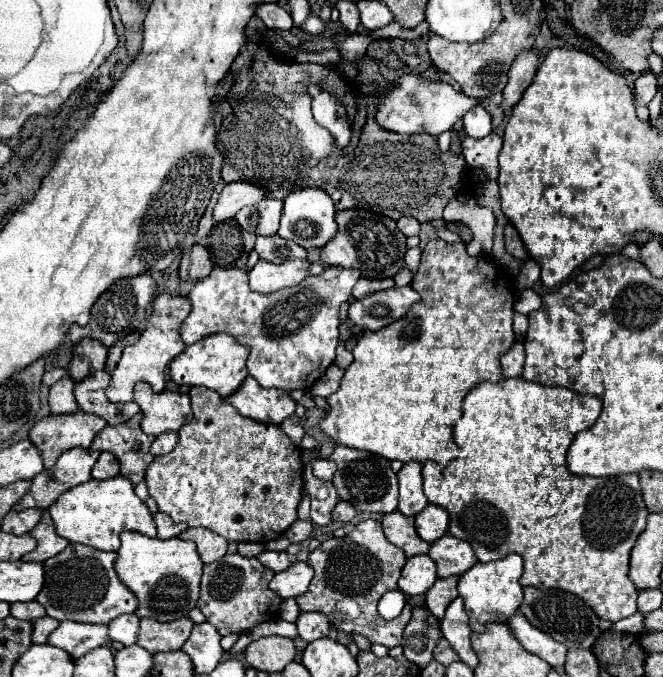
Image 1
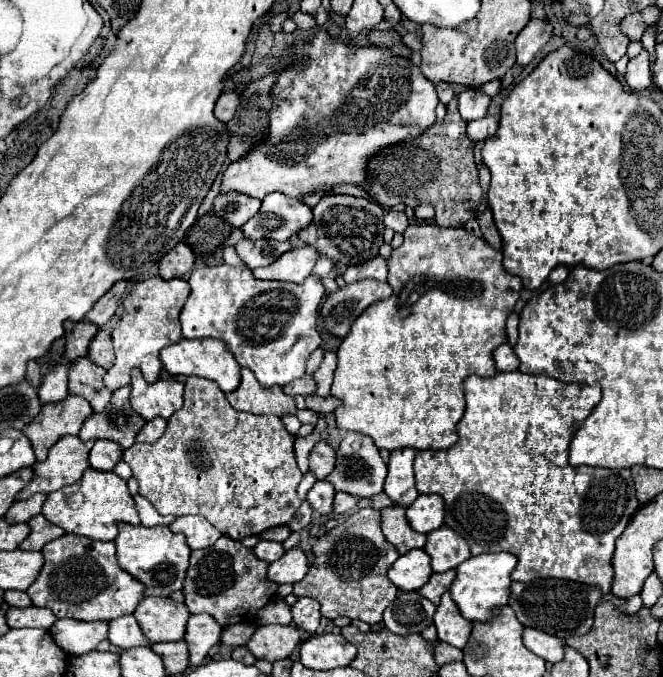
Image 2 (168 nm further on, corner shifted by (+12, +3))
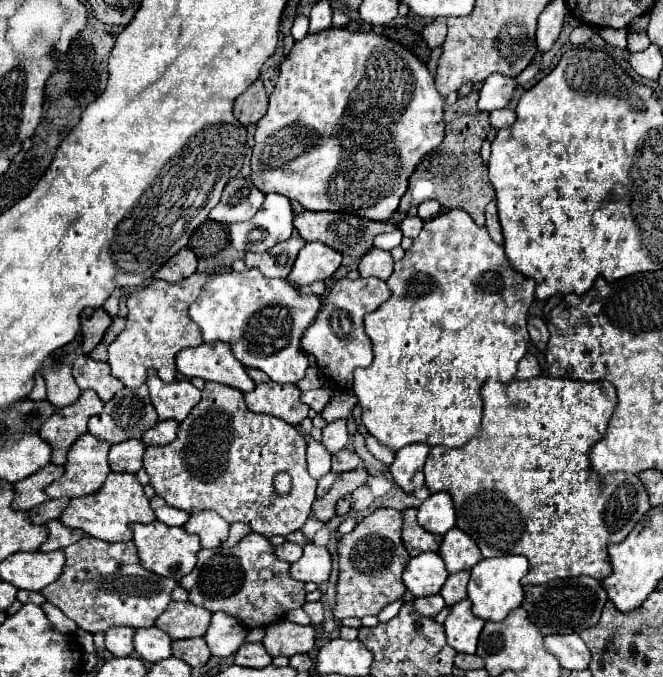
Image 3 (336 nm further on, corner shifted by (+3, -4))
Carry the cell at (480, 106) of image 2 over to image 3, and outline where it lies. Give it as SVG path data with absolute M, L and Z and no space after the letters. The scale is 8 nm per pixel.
M491 74L479 90L479 102L477 102L479 110L493 112L505 108L513 90L515 90L515 78L503 74Z

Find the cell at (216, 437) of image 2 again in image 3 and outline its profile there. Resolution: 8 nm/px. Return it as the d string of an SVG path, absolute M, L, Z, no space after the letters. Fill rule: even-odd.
M205 382L203 398L179 424L177 438L167 446L145 448L143 468L149 474L149 484L155 488L155 494L163 498L169 506L185 510L189 514L213 510L229 524L243 522L253 532L271 538L287 536L295 530L301 530L301 526L309 518L317 482L307 472L305 450L307 450L305 440L297 434L297 430L291 424L269 414L249 412L245 408L243 394L231 386ZM281 472L287 472L291 476L291 490L287 494L279 494L275 490L275 476Z

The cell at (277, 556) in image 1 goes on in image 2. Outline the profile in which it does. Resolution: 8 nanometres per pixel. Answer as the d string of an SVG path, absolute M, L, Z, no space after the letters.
M260 541L260 543L254 547L254 553L256 553L256 557L272 563L272 561L280 559L280 557L286 553L286 549L282 547L282 543L276 543L276 541Z

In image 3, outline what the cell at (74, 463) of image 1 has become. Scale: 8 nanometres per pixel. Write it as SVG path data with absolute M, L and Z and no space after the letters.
M89 432L79 436L79 440L69 450L65 474L49 484L45 494L49 498L73 498L97 492L109 474L109 446L111 444L97 440Z

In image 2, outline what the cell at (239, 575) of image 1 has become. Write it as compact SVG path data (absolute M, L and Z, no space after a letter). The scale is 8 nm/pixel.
M222 535L212 547L192 551L184 581L184 603L190 613L210 613L222 627L234 623L256 623L258 611L276 597L278 585L268 581L264 589L268 563L258 559L252 549Z

